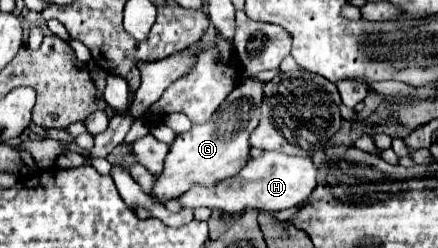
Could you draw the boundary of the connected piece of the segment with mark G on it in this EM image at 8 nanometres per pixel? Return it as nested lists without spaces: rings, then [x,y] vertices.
[[[255,77],[243,79],[243,83],[227,95],[227,99],[215,111],[209,123],[195,125],[187,133],[177,135],[167,153],[165,169],[159,175],[151,195],[157,197],[161,203],[165,203],[169,199],[175,199],[179,193],[185,193],[193,183],[215,185],[223,179],[235,177],[249,159],[251,149],[249,135],[253,133],[253,129],[259,125],[261,119],[263,87],[265,83]]]

